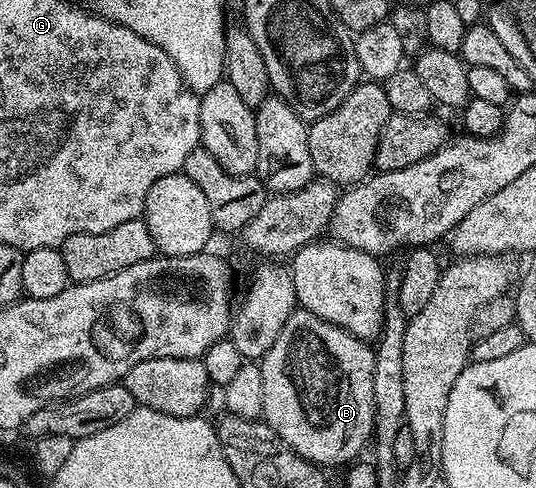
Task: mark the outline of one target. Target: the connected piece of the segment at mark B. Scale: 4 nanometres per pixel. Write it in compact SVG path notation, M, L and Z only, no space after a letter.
M300 309L293 311L291 317L287 317L287 321L279 333L279 337L275 337L275 345L271 345L271 349L259 361L261 376L263 377L263 409L261 410L261 415L264 422L269 424L271 430L296 455L302 455L310 463L318 464L322 468L330 469L329 467L337 467L340 463L345 465L350 461L356 460L360 456L357 454L364 449L365 442L367 444L370 442L373 433L373 374L375 373L375 357L373 353L374 348L366 340L347 333L341 327L336 327L327 321L323 321L323 317L315 317L315 313L311 313L310 311L302 311Z

